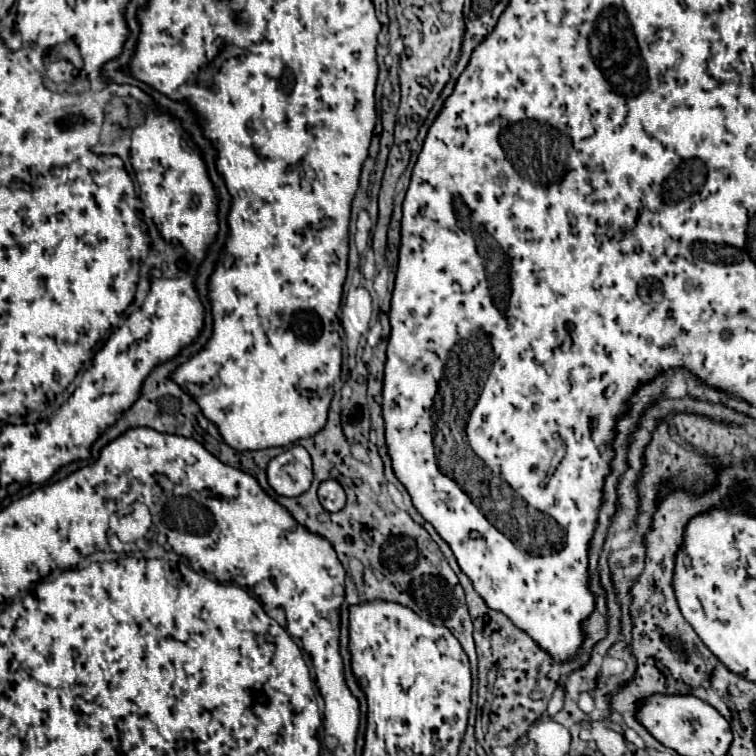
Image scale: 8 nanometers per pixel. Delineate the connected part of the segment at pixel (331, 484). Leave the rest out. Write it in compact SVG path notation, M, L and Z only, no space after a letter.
M325 480L325 482L321 482L317 494L319 494L321 506L325 510L329 510L329 512L343 510L343 506L345 506L345 490L341 488L341 484L337 480Z

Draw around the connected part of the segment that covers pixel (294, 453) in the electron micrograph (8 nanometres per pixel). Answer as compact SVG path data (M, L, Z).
M293 446L269 462L267 478L281 496L299 496L309 490L313 480L311 458L303 446Z

